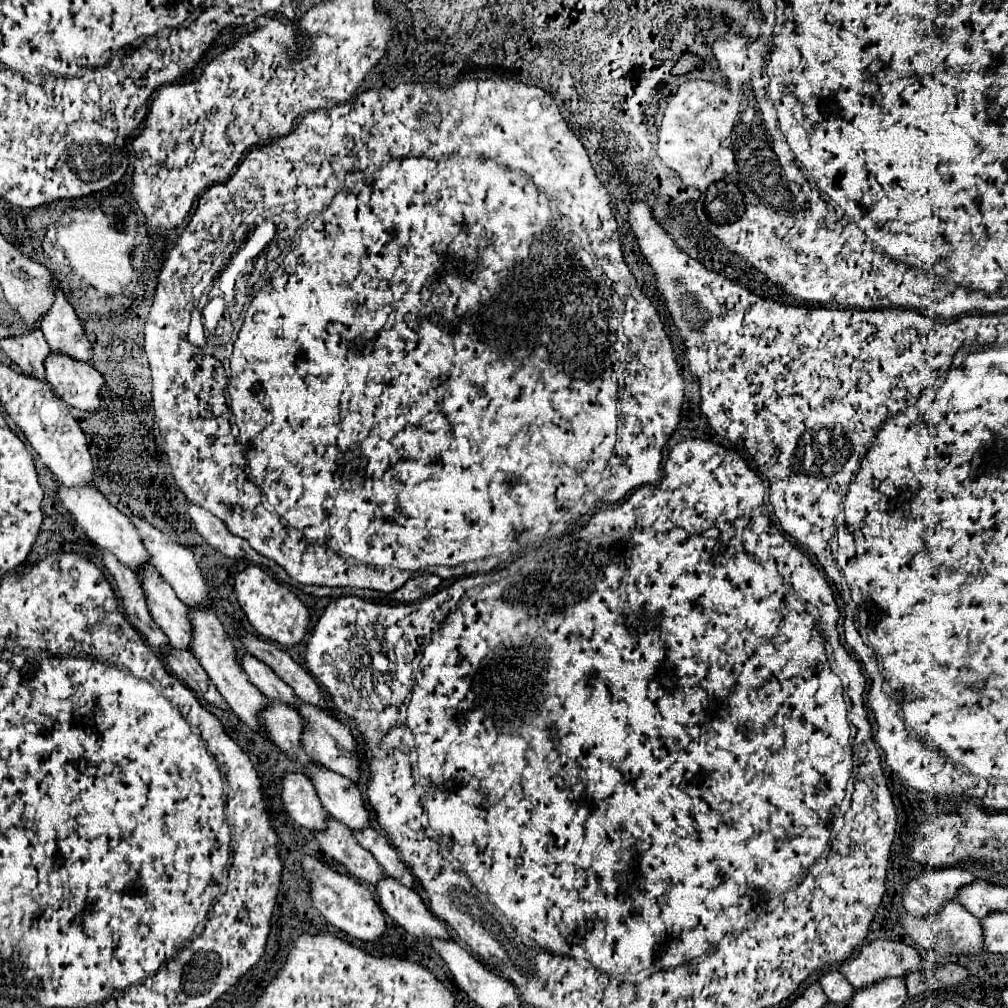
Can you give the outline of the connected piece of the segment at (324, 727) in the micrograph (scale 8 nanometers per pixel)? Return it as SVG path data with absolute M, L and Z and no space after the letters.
M298 701L300 705L296 705L296 711L300 713L302 721L304 721L304 729L300 735L300 743L302 749L318 763L328 765L330 769L334 769L336 773L358 781L358 757L354 757L354 749L356 749L356 741L354 735L350 733L350 729L346 725L342 725L340 721L336 721L334 717L330 717L326 711L320 711L314 705L308 705L304 701Z

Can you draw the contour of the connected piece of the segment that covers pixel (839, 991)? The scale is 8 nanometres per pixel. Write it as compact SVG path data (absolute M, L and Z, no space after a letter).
M826 971L826 973L822 973L818 977L818 983L824 989L824 993L828 995L828 999L834 1001L834 1003L844 1003L854 993L854 987L848 985L848 981L838 971Z

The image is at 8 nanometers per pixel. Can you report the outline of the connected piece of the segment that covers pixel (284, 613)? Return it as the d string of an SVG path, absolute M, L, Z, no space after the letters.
M248 565L244 571L236 573L236 597L246 619L250 621L250 625L256 629L260 637L278 641L282 645L294 645L304 639L310 621L308 609L286 585L276 583L258 565Z

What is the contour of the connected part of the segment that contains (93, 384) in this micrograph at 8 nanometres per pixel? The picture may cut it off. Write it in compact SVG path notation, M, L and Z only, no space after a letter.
M50 353L44 367L46 381L62 401L78 409L98 409L98 391L104 379L94 367L64 353Z

